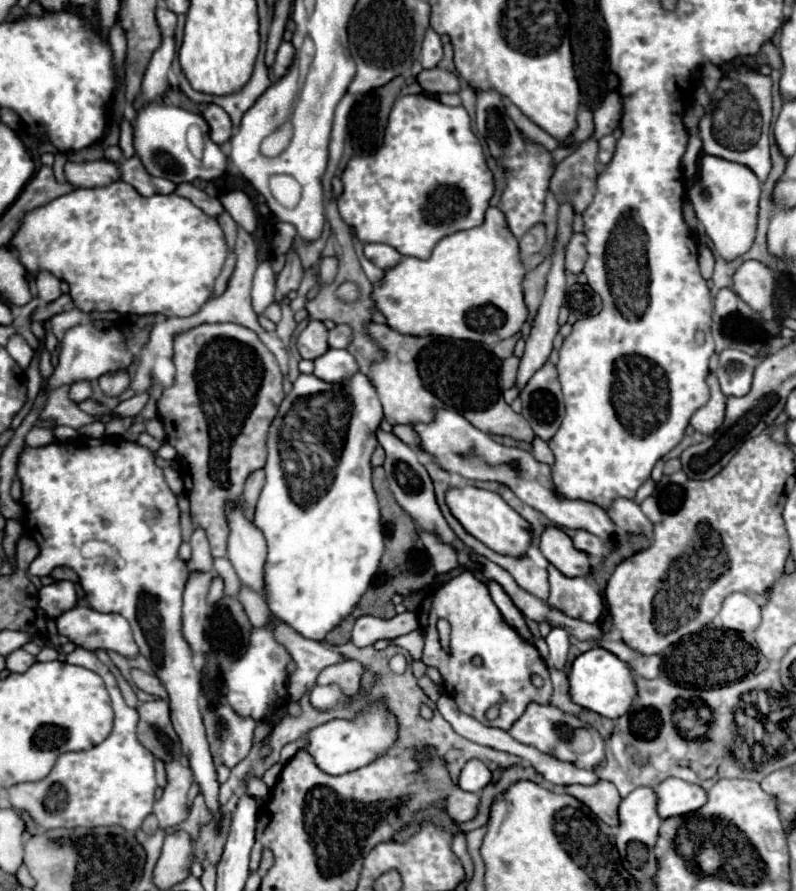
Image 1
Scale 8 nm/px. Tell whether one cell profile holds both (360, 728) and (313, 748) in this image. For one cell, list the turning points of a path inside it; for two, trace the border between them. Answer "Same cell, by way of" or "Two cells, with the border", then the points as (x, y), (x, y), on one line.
Same cell, by way of (345, 746), (315, 745)

